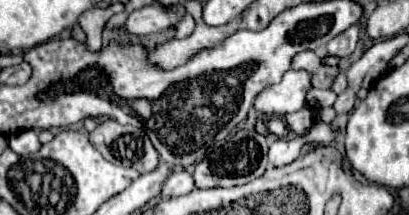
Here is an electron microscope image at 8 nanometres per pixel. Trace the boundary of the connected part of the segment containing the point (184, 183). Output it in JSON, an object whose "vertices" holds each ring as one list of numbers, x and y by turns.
{"vertices":[[173,171,169,175,169,179,165,181,163,189,161,189,161,197,167,199,167,197,177,197,177,195,185,195,189,191,195,189,195,183,193,183,193,177,187,173,187,171]]}

